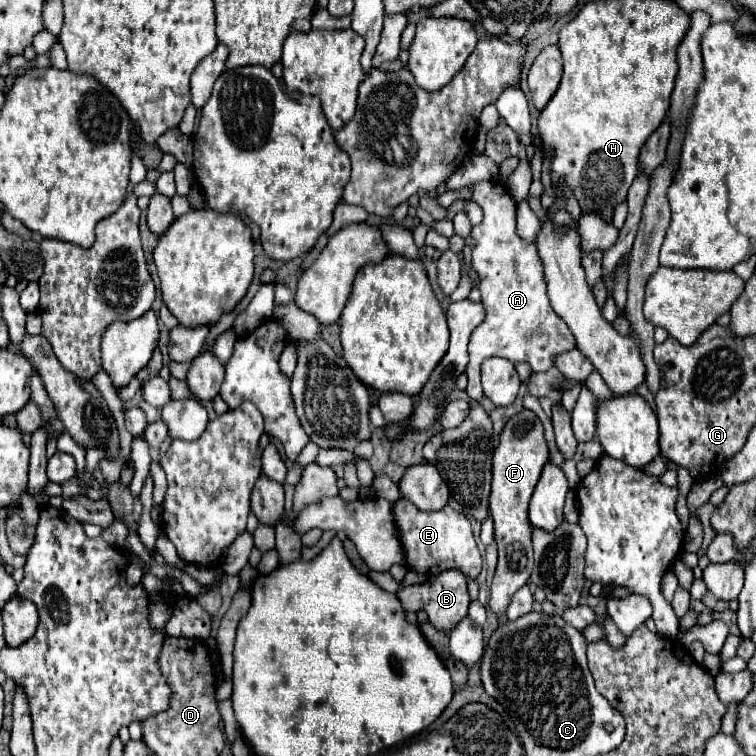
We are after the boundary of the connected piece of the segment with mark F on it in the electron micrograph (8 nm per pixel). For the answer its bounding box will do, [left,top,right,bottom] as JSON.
[489,410,549,620]

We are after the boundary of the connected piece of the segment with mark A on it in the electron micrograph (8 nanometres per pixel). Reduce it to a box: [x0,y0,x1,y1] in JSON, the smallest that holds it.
[465,180,575,402]

